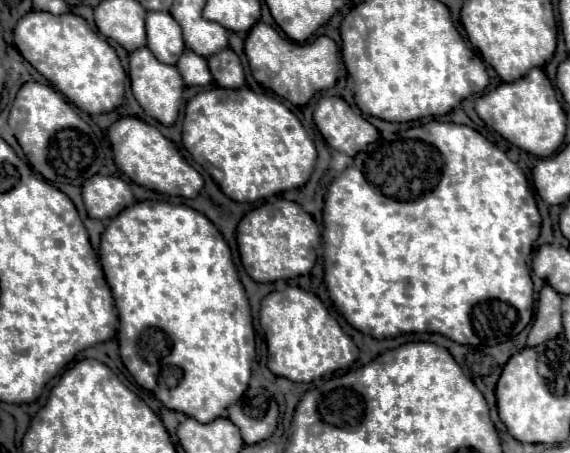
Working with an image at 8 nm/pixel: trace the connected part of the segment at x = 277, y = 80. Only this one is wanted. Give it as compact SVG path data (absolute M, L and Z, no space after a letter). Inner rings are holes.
M258 22L244 44L244 52L252 70L252 76L256 82L260 82L264 88L272 90L274 94L282 96L294 106L304 106L308 100L322 90L328 90L338 80L340 70L340 52L332 38L318 36L312 42L298 44L284 36L280 36L272 26Z

